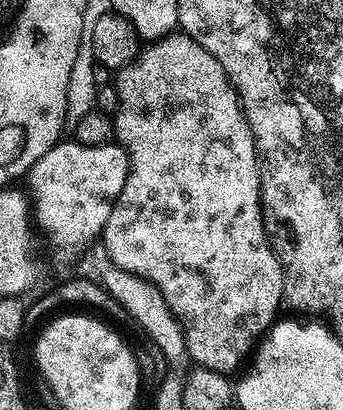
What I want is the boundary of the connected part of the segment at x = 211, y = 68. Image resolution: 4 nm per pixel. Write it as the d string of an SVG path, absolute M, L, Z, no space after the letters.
M182 31L171 33L168 37L163 37L162 40L151 43L146 46L136 57L134 64L128 65L125 69L118 70L117 73L117 88L119 90L120 107L113 115L115 122L115 141L123 146L123 150L127 153L127 158L131 166L129 167L129 175L125 179L125 187L121 187L121 195L117 195L117 199L113 203L113 211L109 215L109 219L105 223L103 232L101 234L101 243L109 251L109 255L113 259L113 263L117 263L117 267L121 267L125 271L129 271L133 275L143 277L149 283L153 283L157 287L157 291L161 291L161 295L165 295L165 301L169 303L169 307L173 311L175 317L178 317L180 323L183 324L183 333L187 336L187 346L191 355L192 362L198 368L212 369L218 373L225 373L228 375L234 374L234 369L239 364L242 366L248 360L249 354L256 348L257 342L266 334L267 330L275 324L279 305L284 304L283 300L283 264L279 262L279 257L276 255L275 250L272 249L270 240L263 226L263 200L261 199L261 183L263 178L261 176L261 162L259 160L259 153L255 149L255 140L253 139L253 131L249 127L249 123L243 114L243 108L239 102L239 96L235 93L235 87L228 79L227 73L221 67L221 63L217 63L217 59L213 59L213 55L209 55L209 51L205 51L205 47L201 47L201 43L197 43Z

